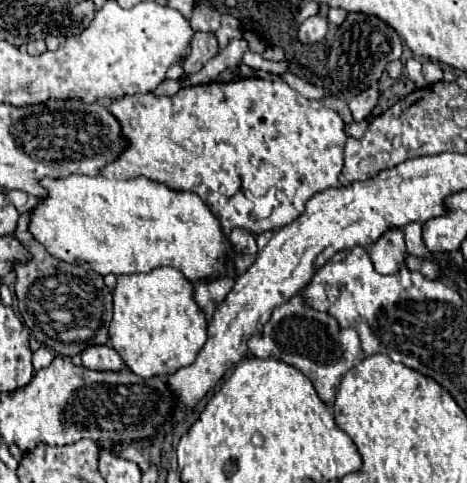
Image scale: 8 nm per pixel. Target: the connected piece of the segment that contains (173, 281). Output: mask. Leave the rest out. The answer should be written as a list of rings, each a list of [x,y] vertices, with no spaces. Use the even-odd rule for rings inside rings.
[[[160,267],[150,273],[138,275],[118,275],[112,297],[114,317],[108,331],[110,345],[112,349],[116,349],[116,353],[120,353],[124,365],[140,377],[166,377],[176,373],[178,369],[190,365],[196,359],[202,345],[206,343],[206,319],[192,299],[192,283],[174,267]]]

